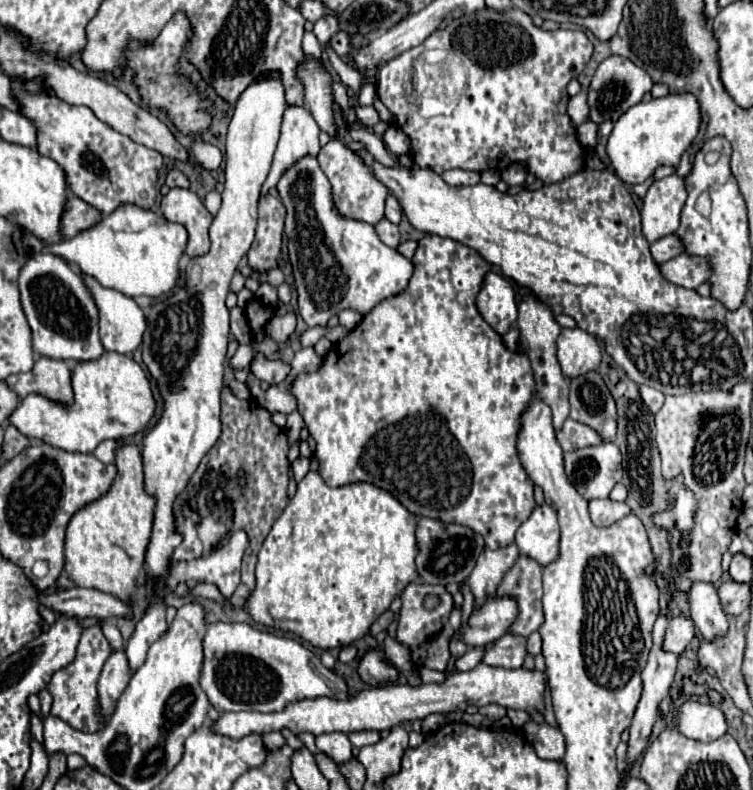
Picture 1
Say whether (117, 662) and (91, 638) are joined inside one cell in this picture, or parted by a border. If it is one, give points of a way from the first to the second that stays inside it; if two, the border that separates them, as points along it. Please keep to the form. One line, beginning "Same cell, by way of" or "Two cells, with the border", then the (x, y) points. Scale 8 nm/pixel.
Two cells, with the border (108, 719), (101, 712), (97, 686), (103, 666), (112, 651)

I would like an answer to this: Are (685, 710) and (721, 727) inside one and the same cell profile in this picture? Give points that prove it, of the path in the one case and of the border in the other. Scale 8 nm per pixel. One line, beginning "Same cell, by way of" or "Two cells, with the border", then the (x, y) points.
Same cell, by way of (703, 724)

